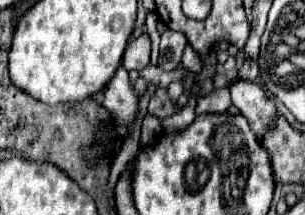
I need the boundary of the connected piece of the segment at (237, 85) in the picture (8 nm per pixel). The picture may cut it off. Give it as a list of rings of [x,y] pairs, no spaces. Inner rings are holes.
[[[234,81],[234,85],[230,85],[230,95],[232,105],[236,105],[238,111],[248,119],[250,129],[262,137],[272,123],[272,115],[276,113],[274,103],[264,89],[250,81]]]

